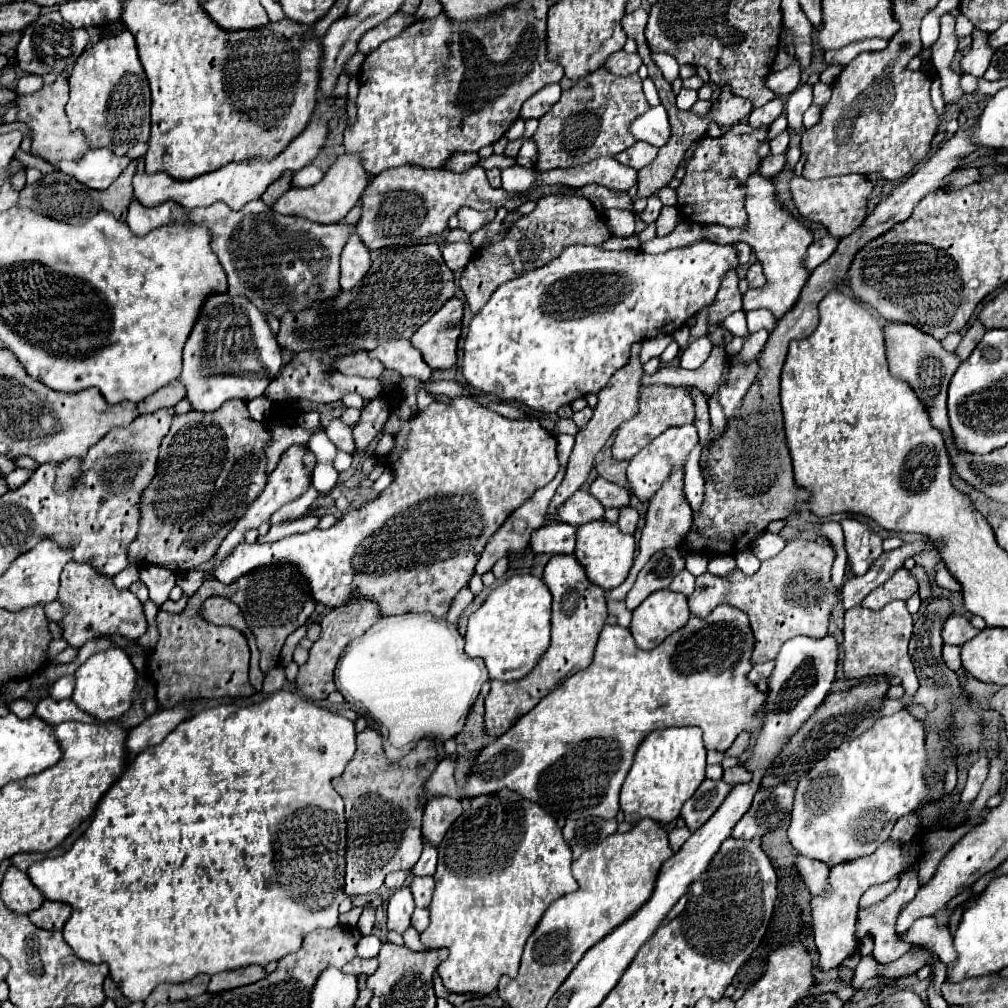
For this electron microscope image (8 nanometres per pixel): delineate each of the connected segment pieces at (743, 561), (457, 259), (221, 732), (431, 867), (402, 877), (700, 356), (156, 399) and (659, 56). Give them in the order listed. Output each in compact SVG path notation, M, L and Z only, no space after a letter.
M741 550L739 556L735 556L737 560L737 568L743 570L745 574L755 574L755 570L759 570L759 560L753 556L751 550Z
M465 242L443 244L441 252L443 252L443 258L445 258L445 264L451 270L463 270L467 266L467 262L471 260L471 256L473 256L473 248Z
M279 690L269 698L249 704L219 704L205 708L185 722L181 722L161 744L151 746L135 756L125 768L123 776L109 788L101 798L93 822L87 832L75 840L69 852L57 858L45 858L33 862L27 870L31 882L43 892L47 900L67 902L73 912L65 922L63 936L73 952L93 964L107 964L111 978L121 992L131 1000L145 1000L153 988L161 982L189 982L197 974L219 974L223 970L235 970L251 964L265 966L273 960L299 950L303 938L315 928L331 928L339 924L339 904L345 898L345 816L343 798L331 786L333 776L343 774L345 764L355 752L355 724L327 708L315 706L313 702Z
M423 842L423 852L419 862L411 868L413 876L433 876L435 874L435 866L437 866L437 848L431 842Z
M403 870L387 874L387 876L385 876L385 886L387 886L387 888L391 888L391 890L401 888L401 886L405 884L405 880L407 880L407 874L409 874L409 872L403 872Z
M699 336L695 342L691 342L689 344L689 348L683 352L683 356L681 356L681 368L699 368L705 360L707 360L707 356L709 356L709 352L711 352L711 348L713 348L713 344L709 342L709 338L707 336Z
M179 380L169 382L167 386L157 390L155 394L151 394L147 400L139 402L137 410L139 410L139 414L149 414L149 412L155 412L155 410L161 410L161 408L171 408L179 400L183 400L183 394L185 394L185 390L183 390Z
M651 52L651 58L653 58L653 62L661 68L663 78L667 78L667 82L673 82L673 80L679 76L679 64L677 64L677 60L675 60L671 54Z

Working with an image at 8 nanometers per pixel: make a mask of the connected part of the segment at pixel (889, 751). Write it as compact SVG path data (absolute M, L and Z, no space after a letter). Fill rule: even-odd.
M905 710L879 718L861 736L845 740L841 746L833 748L807 772L805 778L799 780L789 824L789 840L793 848L797 848L797 852L803 856L819 858L829 868L837 862L855 860L875 852L875 848L879 848L889 838L899 818L913 814L925 800L937 802L945 794L945 780L937 776L927 778L927 766L929 760L923 724Z

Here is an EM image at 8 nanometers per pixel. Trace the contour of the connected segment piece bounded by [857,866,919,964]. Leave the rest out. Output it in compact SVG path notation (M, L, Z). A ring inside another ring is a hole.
M915 866L915 870L909 870L907 874L903 874L899 888L897 888L893 894L889 894L881 904L859 912L859 918L857 918L857 936L859 936L859 938L865 938L869 932L873 934L873 938L875 938L873 958L875 958L879 964L889 964L889 962L893 962L893 960L897 960L897 958L901 958L903 954L907 954L907 952L913 950L911 944L905 944L905 942L899 940L899 936L897 936L897 932L895 932L895 922L897 922L897 916L899 916L901 908L903 908L907 902L911 902L911 900L915 898L915 894L919 892L917 870L919 870L919 866Z

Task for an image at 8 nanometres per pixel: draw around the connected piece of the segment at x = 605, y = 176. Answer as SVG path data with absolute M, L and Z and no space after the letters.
M599 158L571 170L549 170L547 174L537 172L537 186L543 184L567 184L567 186L587 186L599 184L611 190L629 190L637 182L637 170L623 166L615 158Z

